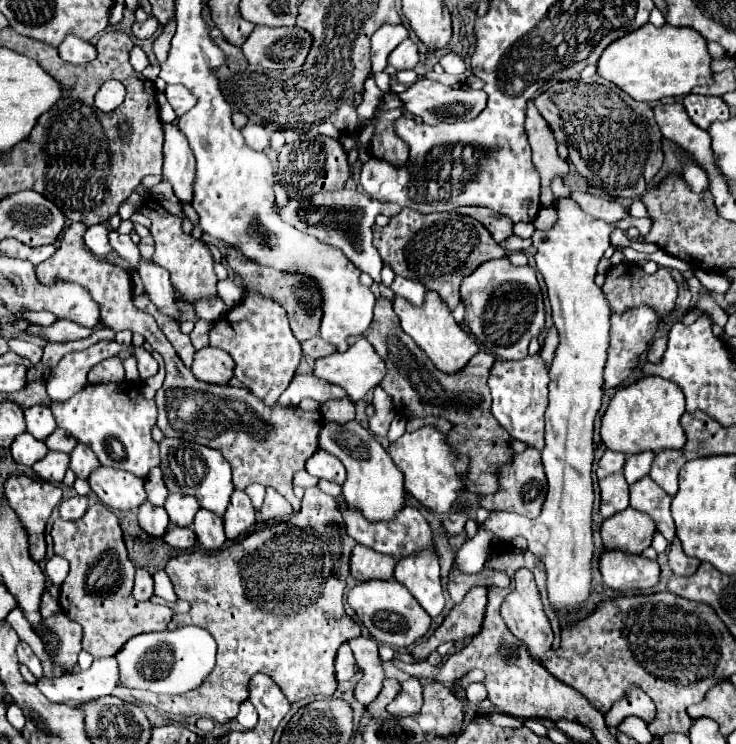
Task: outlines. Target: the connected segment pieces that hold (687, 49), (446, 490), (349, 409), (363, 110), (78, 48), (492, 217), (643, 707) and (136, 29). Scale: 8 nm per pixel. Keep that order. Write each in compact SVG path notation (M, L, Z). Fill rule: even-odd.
M645 24L629 36L611 42L597 62L597 74L617 84L623 92L639 102L659 102L665 96L681 98L695 86L713 84L711 54L703 36L693 32L693 28L677 28L671 24L661 28Z
M423 426L411 434L403 434L389 446L389 454L395 466L405 474L405 490L433 512L447 512L459 504L459 492L463 484L459 476L467 470L469 458L449 452L447 436L439 434L433 426Z
M347 398L343 400L329 400L319 408L325 422L337 422L347 424L349 420L355 420L355 404Z
M369 78L369 80L365 80L363 104L361 104L361 108L357 108L359 118L363 118L363 120L373 118L381 102L383 102L383 90L381 90L381 88L377 88L377 86L375 86L375 82L373 82L371 78Z
M67 36L61 44L59 44L59 56L65 60L65 62L71 62L71 64L87 64L91 60L95 60L97 56L97 50L91 42L85 42L77 36Z
M463 206L463 208L457 208L461 214L467 214L475 220L479 220L491 234L493 234L493 240L497 240L499 244L505 242L511 234L513 234L513 222L489 208L477 208L477 206Z
M633 686L629 688L629 692L617 700L613 704L613 708L605 714L605 722L609 728L617 728L617 724L625 718L625 716L639 716L645 722L651 722L655 716L655 704L645 696L645 692L641 692L641 688Z
M147 18L145 22L133 22L131 30L133 30L133 36L137 38L153 38L157 34L157 28L159 28L159 22L155 18Z

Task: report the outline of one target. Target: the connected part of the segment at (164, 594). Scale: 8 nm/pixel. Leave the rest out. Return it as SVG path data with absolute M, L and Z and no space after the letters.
M163 570L155 572L155 574L153 574L153 580L155 580L155 596L165 598L167 602L177 600L177 594L175 594L175 590L173 590L173 586L171 586L171 580L169 580L169 576L167 576Z

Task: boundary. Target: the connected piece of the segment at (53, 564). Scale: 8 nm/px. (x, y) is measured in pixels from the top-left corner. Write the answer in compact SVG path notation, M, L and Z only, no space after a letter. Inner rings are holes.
M54 555L47 561L45 573L53 585L60 586L69 572L69 563L61 556Z

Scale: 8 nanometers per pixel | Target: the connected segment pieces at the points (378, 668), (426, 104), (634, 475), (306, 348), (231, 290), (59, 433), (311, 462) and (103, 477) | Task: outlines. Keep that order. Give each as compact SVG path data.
M359 636L349 642L357 666L361 668L361 680L355 686L355 698L363 704L369 704L377 698L377 692L381 692L381 684L385 680L383 662L377 652L377 642L365 636Z
M417 80L411 88L401 94L403 112L411 116L419 116L425 124L441 124L441 122L459 122L459 120L473 120L485 108L485 92L473 90L469 86L445 86L435 80Z
M641 452L641 454L629 456L627 462L625 462L625 468L623 468L625 480L627 480L629 484L635 484L635 482L641 480L643 476L647 476L649 470L651 470L653 458L655 458L653 452Z
M319 336L301 342L301 346L303 346L303 352L307 356L311 356L311 358L323 358L323 356L329 356L329 354L335 352L335 348L331 344L327 344L327 342L323 342Z
M227 278L227 280L217 282L217 296L221 300L225 300L225 304L229 304L229 308L231 308L231 306L235 306L235 304L239 304L243 300L245 290L241 290L233 280Z
M57 428L47 440L45 440L47 448L53 450L53 452L65 452L65 454L71 454L71 450L77 446L77 440L73 436L69 436L65 430Z
M321 448L307 460L305 470L315 478L325 478L335 484L345 482L345 466L341 464L341 460Z
M99 466L89 476L91 490L113 510L135 510L145 502L143 480L131 472Z

